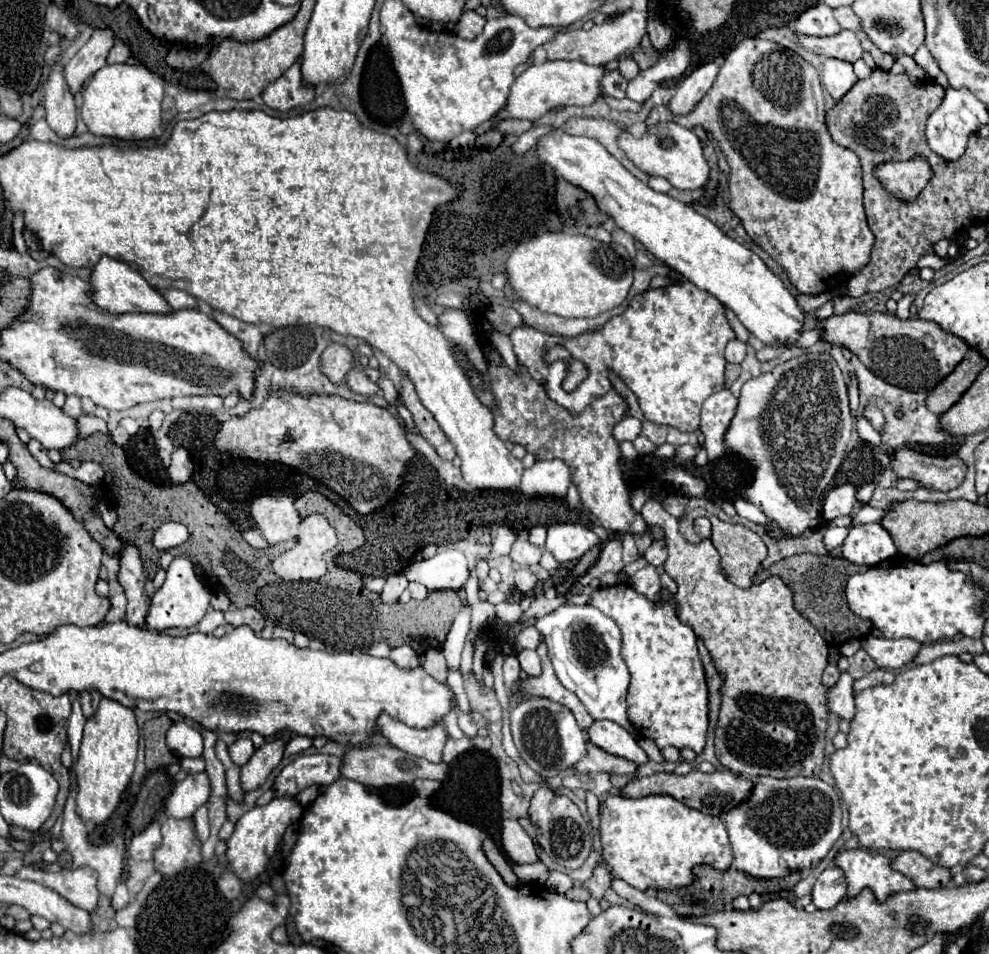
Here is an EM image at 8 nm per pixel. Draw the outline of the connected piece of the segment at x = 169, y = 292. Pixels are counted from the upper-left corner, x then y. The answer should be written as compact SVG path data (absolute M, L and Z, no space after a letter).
M162 289L160 295L168 301L168 305L176 311L176 309L188 309L188 307L196 307L196 299L180 289Z

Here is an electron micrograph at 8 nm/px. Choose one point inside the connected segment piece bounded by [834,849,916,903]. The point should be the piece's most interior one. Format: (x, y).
(863, 870)

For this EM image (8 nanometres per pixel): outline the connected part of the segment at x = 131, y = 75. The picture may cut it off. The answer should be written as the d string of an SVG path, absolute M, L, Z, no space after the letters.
M104 65L84 89L82 119L90 133L120 141L144 141L162 135L164 81L142 65Z

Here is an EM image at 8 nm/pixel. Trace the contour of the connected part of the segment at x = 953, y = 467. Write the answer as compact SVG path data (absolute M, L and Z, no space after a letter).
M900 449L892 455L892 469L902 479L914 479L918 487L950 491L966 477L966 463L958 457L930 457L912 449Z

